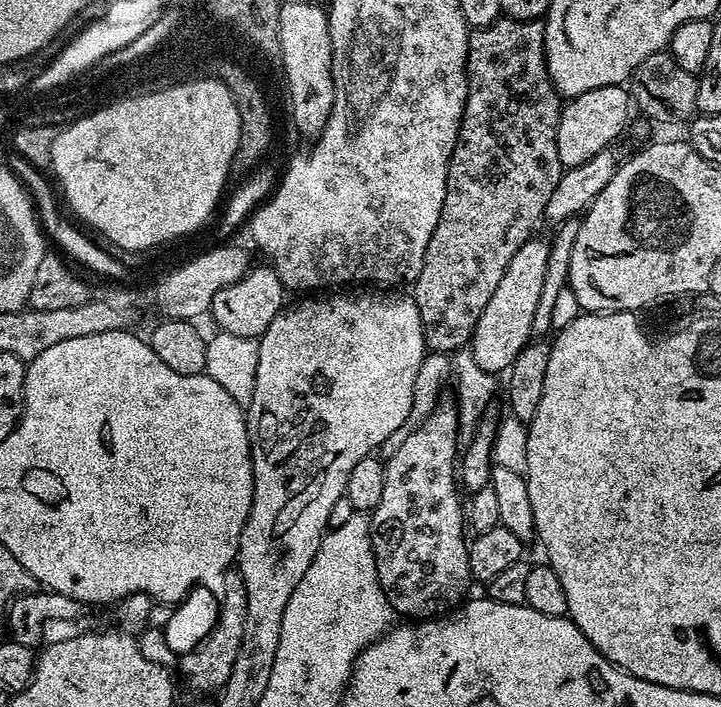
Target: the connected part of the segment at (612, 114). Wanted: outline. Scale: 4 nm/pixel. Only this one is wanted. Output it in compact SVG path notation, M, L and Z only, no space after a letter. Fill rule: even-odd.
M598 86L594 90L586 90L586 94L571 97L560 109L560 121L556 131L558 142L558 158L565 169L582 166L582 162L590 162L594 154L613 147L630 124L630 93L627 87Z

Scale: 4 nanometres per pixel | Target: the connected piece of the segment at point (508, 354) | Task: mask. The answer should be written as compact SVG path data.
M533 238L520 247L518 254L510 258L482 318L472 331L470 355L482 371L503 373L512 367L514 358L533 339L534 313L538 311L538 298L542 298L542 282L546 280L546 262L550 258L549 241Z

